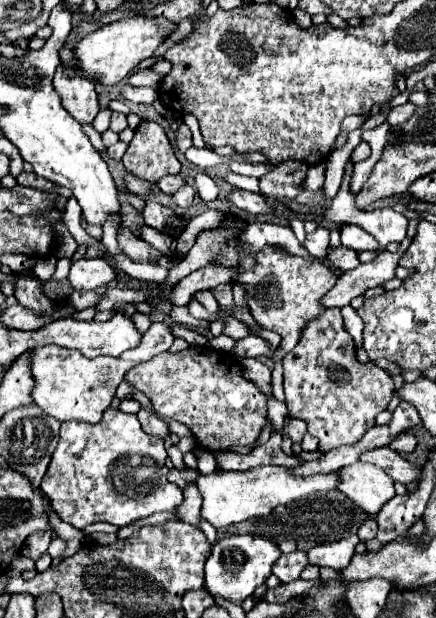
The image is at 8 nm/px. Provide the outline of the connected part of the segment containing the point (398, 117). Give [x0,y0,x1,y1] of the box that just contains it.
[386,102,414,126]

